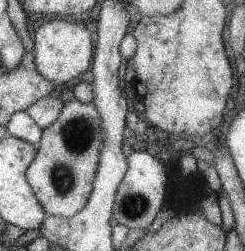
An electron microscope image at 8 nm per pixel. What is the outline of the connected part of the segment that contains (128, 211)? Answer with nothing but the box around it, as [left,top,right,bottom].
[112,149,169,228]

